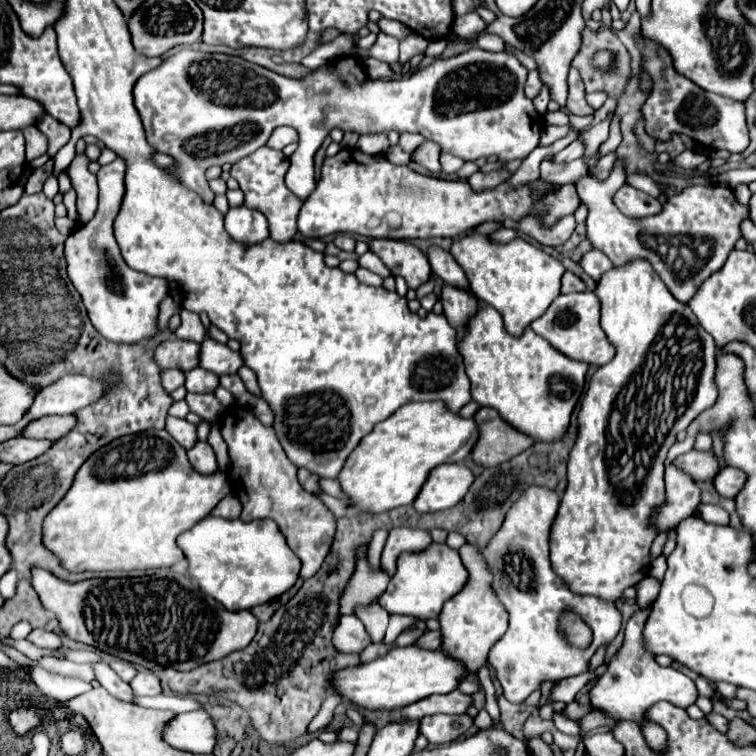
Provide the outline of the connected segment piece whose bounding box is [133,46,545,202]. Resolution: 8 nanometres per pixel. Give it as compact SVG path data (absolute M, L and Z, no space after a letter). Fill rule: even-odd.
M477 46L461 52L459 56L435 60L431 66L415 72L413 76L403 76L393 82L369 80L365 76L363 64L355 56L341 58L335 62L335 66L323 66L303 80L293 80L237 56L207 52L203 54L187 48L163 60L161 66L157 66L155 70L143 74L135 84L133 96L149 144L163 154L173 156L179 162L179 168L173 170L173 174L179 176L179 180L187 188L195 190L205 202L213 202L215 194L205 186L205 170L215 164L221 166L223 160L241 160L257 148L265 146L277 126L291 126L299 134L298 147L289 157L290 167L284 180L287 188L291 188L291 192L295 192L303 200L315 190L313 154L333 128L341 128L343 132L353 130L357 134L375 134L389 130L417 132L423 134L427 140L437 142L443 152L451 152L463 160L477 160L481 156L497 156L503 162L527 158L537 148L545 122L535 119L540 117L532 100L525 96L523 88L525 78L511 78L511 54L487 52ZM215 102L255 104L255 108L219 106Z

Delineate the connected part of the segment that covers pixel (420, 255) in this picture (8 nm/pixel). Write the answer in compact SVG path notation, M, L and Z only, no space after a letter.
M369 240L369 250L377 254L383 264L391 270L391 276L403 276L409 288L419 288L429 280L431 268L425 252L403 240Z

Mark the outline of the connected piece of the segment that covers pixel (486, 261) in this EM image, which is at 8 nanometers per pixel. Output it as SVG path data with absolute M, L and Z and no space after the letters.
M475 232L453 240L449 252L465 270L473 296L493 306L501 314L507 332L513 336L519 336L523 328L543 316L549 304L559 296L561 276L565 268L559 260L525 242L523 238L515 238L513 242L501 244L493 242L489 236Z

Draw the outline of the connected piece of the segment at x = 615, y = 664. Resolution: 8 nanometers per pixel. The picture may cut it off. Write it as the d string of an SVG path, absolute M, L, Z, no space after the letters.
M651 604L643 610L637 610L627 626L625 626L625 640L623 646L617 650L617 654L611 658L607 672L597 678L593 690L591 690L591 704L605 712L611 718L617 720L639 720L639 724L643 724L643 736L645 740L651 744L651 748L657 748L657 752L663 752L665 748L665 732L661 728L657 728L655 724L645 720L645 712L647 708L651 708L655 702L659 700L667 700L679 708L687 708L691 704L695 704L697 700L697 688L693 684L691 678L687 678L683 672L675 670L675 668L663 668L655 662L655 654L649 652L645 648L645 640L643 640L643 626L649 618L651 612Z

